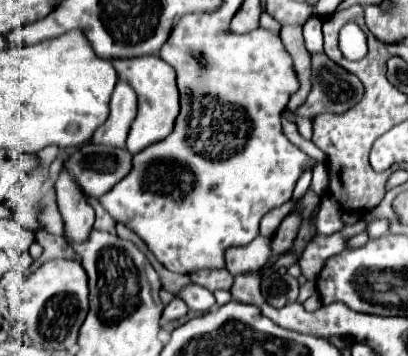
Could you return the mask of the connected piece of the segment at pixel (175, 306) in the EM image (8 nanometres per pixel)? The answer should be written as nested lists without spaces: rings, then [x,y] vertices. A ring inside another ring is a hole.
[[[174,297],[174,299],[166,305],[166,309],[164,309],[164,313],[162,313],[162,323],[172,321],[172,319],[180,319],[180,317],[184,317],[186,313],[188,313],[186,303],[184,303],[180,297]]]

